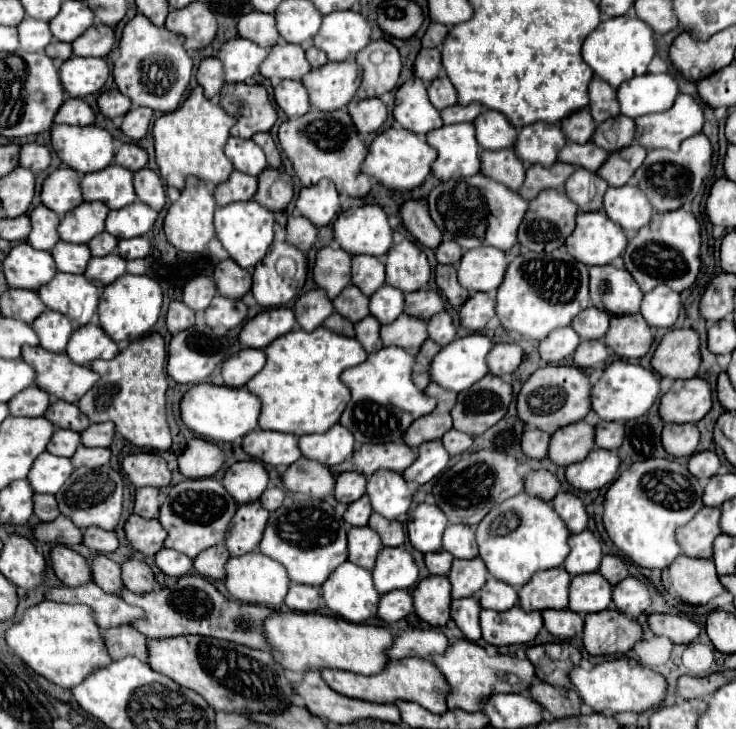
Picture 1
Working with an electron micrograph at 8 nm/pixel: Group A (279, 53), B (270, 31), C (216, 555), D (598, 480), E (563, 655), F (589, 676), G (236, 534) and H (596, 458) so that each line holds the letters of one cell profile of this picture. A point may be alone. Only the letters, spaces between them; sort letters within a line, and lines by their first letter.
A
B
C
D H
E
F
G

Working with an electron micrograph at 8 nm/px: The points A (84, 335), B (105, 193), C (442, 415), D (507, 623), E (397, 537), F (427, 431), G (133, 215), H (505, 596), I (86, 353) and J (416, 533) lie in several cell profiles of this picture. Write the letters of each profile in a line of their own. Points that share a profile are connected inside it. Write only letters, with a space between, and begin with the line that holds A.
A I
B
C F
D
E
G
H
J

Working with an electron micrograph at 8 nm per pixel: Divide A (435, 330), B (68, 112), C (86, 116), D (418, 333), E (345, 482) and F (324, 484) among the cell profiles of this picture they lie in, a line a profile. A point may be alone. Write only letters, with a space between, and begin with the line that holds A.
A
B C
D
E
F

